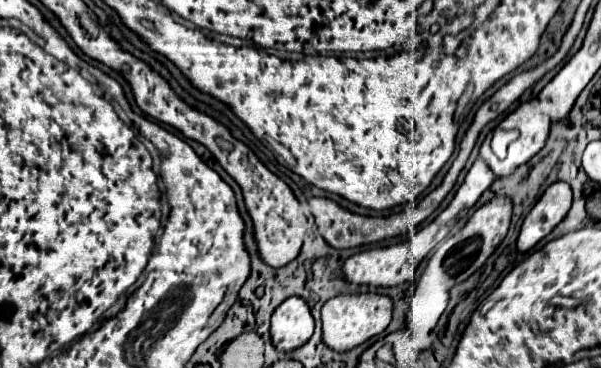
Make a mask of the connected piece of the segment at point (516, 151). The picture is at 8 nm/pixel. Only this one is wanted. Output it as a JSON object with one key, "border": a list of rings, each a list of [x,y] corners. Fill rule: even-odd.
{"border":[[[533,97],[533,99],[525,101],[525,103],[521,103],[515,111],[511,111],[511,113],[499,123],[499,127],[503,127],[503,129],[517,129],[517,131],[519,131],[519,137],[517,137],[517,139],[509,145],[509,149],[507,149],[507,159],[503,159],[503,161],[497,159],[495,153],[491,151],[487,139],[485,139],[483,145],[481,145],[481,153],[479,153],[479,157],[493,169],[493,173],[495,173],[497,177],[511,175],[511,173],[515,171],[515,167],[527,163],[527,161],[529,161],[529,159],[531,159],[531,157],[545,145],[545,139],[547,139],[547,133],[549,133],[549,125],[551,125],[551,119],[543,113],[539,99]]]}

